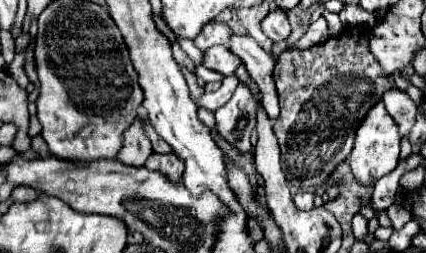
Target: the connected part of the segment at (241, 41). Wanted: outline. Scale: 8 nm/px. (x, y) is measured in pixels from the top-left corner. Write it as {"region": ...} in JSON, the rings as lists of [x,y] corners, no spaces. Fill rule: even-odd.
{"region":[[[231,34],[229,38],[229,50],[237,54],[249,72],[249,76],[255,80],[261,92],[261,104],[271,120],[279,116],[279,102],[277,102],[277,90],[273,82],[273,66],[275,58],[267,54],[251,36]]]}

